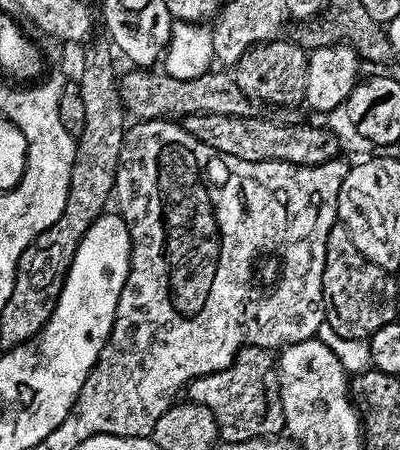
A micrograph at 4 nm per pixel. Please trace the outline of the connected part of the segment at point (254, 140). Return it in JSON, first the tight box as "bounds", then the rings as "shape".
{"bounds":[183,111,341,165],"shape":[[[224,111],[220,112],[202,112],[200,116],[187,116],[184,117],[183,127],[192,134],[196,136],[197,139],[203,141],[205,144],[212,146],[213,151],[218,154],[224,154],[225,156],[236,156],[238,160],[282,160],[283,162],[291,162],[292,164],[307,164],[315,165],[322,164],[328,160],[338,159],[339,153],[337,152],[341,148],[341,144],[337,141],[337,136],[329,128],[320,128],[317,124],[280,124],[277,120],[264,120],[261,116],[225,116]]]}

